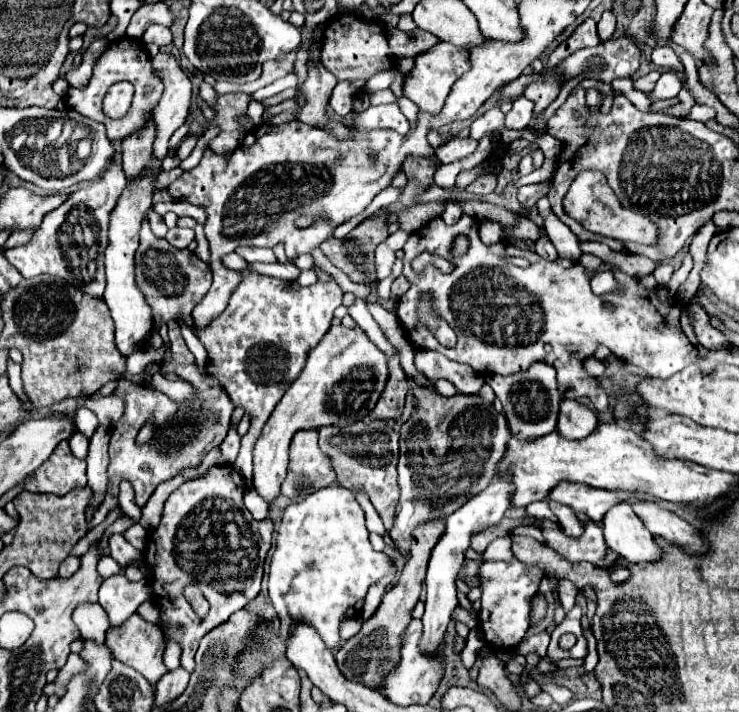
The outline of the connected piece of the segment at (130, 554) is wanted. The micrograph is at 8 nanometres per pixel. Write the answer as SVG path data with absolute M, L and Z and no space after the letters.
M113 534L113 536L109 538L109 550L111 550L109 556L119 564L121 570L125 570L133 560L137 560L137 558L143 556L143 552L137 550L135 546L131 546L131 544L123 538L123 534Z

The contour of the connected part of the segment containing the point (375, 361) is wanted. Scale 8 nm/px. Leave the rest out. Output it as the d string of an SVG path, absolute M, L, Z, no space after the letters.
M331 326L329 332L325 334L325 338L309 354L305 370L299 374L297 382L293 382L293 386L289 386L289 390L285 392L281 402L275 406L269 422L265 424L265 430L261 432L259 440L255 442L255 448L253 448L253 488L255 488L255 492L271 506L273 500L279 496L279 486L287 474L287 462L289 462L287 448L289 448L293 434L297 430L317 430L321 426L337 426L337 422L353 424L353 422L367 418L369 412L375 408L375 404L387 384L387 378L389 378L387 356L367 338L367 334L359 326L355 326L355 328Z

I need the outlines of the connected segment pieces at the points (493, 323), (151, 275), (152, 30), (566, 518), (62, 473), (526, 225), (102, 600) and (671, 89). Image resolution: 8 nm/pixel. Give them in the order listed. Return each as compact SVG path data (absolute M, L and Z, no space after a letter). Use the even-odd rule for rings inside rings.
M461 216L461 220L453 226L435 218L421 230L413 232L403 246L403 276L411 282L411 288L397 304L397 316L403 322L407 338L417 348L437 350L449 360L469 364L485 376L509 376L527 370L533 360L549 360L557 370L563 398L589 398L599 412L607 412L609 398L599 382L585 374L583 362L593 356L601 344L605 344L615 358L643 366L649 376L661 380L667 380L675 372L683 370L695 356L703 358L700 369L705 375L711 374L722 362L723 350L707 350L697 342L687 304L677 298L665 302L659 300L657 290L647 290L637 278L621 272L617 266L603 262L595 272L587 274L575 260L559 258L557 262L549 262L537 252L523 250L523 258L531 260L531 266L523 270L503 260L509 256L507 248L507 242L485 246L479 240L479 222L469 216ZM461 234L467 236L469 248L463 256L453 260L457 268L451 274L441 274L433 266L425 266L421 274L411 268L411 262L425 250L447 258L455 238ZM603 270L613 270L617 282L623 286L623 292L605 296L595 296L591 292L589 280ZM423 294L433 294L435 314L455 330L457 344L453 348L441 346L435 334L419 320L417 304ZM605 304L611 304L613 308L609 310ZM545 344L553 346L549 354L543 352ZM569 344L577 346L579 352L569 354L565 350Z
M147 218L141 226L141 242L135 254L135 272L137 272L137 286L141 286L141 292L145 294L149 306L153 308L153 318L155 324L169 322L177 318L181 312L185 322L191 326L191 310L195 304L203 300L203 296L211 288L211 268L197 258L195 252L191 250L177 250L169 246L165 238L157 238L151 234Z
M153 24L153 26L149 26L149 30L143 34L143 42L145 44L157 44L157 46L169 46L169 44L173 44L173 34L171 34L171 30L169 28L165 28L165 26L159 26L159 24Z
M549 500L549 508L553 510L553 514L559 518L561 526L563 526L563 532L567 536L581 536L583 534L583 524L575 518L573 510L561 502L553 502Z
M61 442L51 458L25 478L25 488L33 492L53 492L61 496L73 488L87 484L86 468L86 461L77 460L71 454L69 444Z
M525 218L517 226L513 226L513 228L505 228L505 234L507 236L517 236L517 238L527 238L531 242L537 242L539 240L539 234L541 234L541 228L533 220Z
M125 574L103 580L99 590L99 604L109 614L111 628L121 626L129 616L133 616L141 602L151 600L151 590L145 588L145 582L131 582L125 578Z
M665 72L665 74L661 74L661 78L657 80L657 86L653 88L653 92L649 94L649 100L655 102L655 100L675 98L681 88L683 88L681 78L679 78L675 72Z

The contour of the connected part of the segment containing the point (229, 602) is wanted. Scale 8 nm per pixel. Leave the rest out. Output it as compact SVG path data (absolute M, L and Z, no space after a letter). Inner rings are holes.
M229 466L211 468L205 478L185 482L167 498L163 508L163 520L159 528L153 530L147 538L145 558L153 564L153 578L151 578L153 598L155 602L161 604L161 616L167 622L165 638L177 640L183 646L180 665L187 672L195 670L195 652L201 638L209 630L225 622L233 612L245 608L259 594L265 556L267 556L267 550L271 548L273 524L269 520L255 522L249 510L243 506L243 494L245 494L245 482L239 474L235 474ZM189 584L193 586L197 584L211 604L209 614L203 618L197 616L195 612L189 612L189 604L185 602L185 598L181 598L181 590Z

